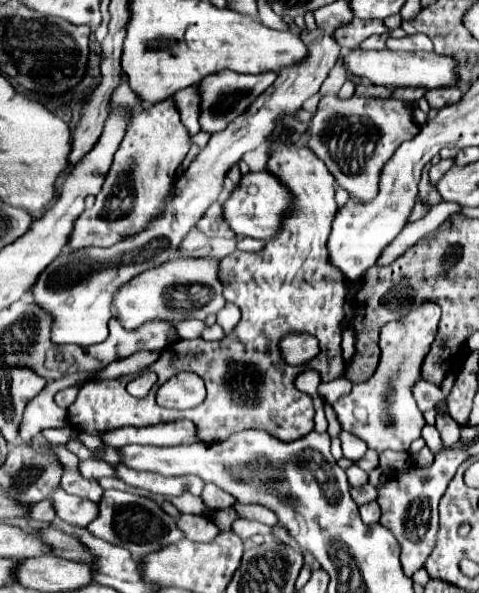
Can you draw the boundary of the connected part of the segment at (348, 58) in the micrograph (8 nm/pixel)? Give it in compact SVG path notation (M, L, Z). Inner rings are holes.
M351 49L343 57L343 67L353 77L367 79L377 85L387 87L425 87L425 89L437 89L455 85L459 81L457 77L457 61L447 55L437 53L407 53L407 51L363 51L363 49Z

